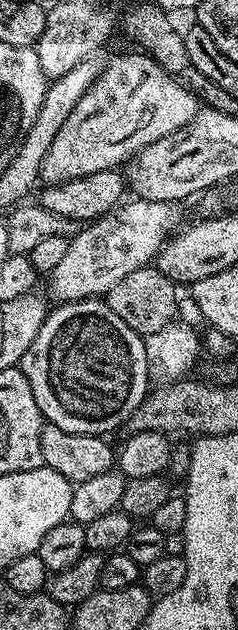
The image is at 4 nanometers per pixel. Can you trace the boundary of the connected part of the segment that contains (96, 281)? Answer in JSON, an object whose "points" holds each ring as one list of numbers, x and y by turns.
{"points":[[132,199,86,223,69,241,67,255,48,277,49,292,57,302,104,297,119,278,146,267,161,251,170,235,169,227,179,216,178,205,172,200]]}

